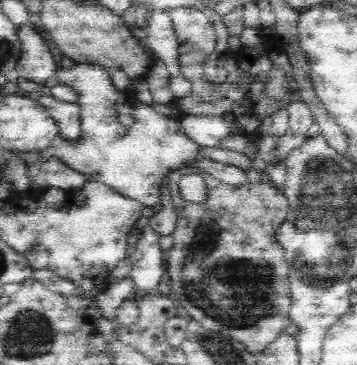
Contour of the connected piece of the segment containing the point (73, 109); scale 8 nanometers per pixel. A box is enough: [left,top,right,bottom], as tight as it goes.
[37,94,81,144]

